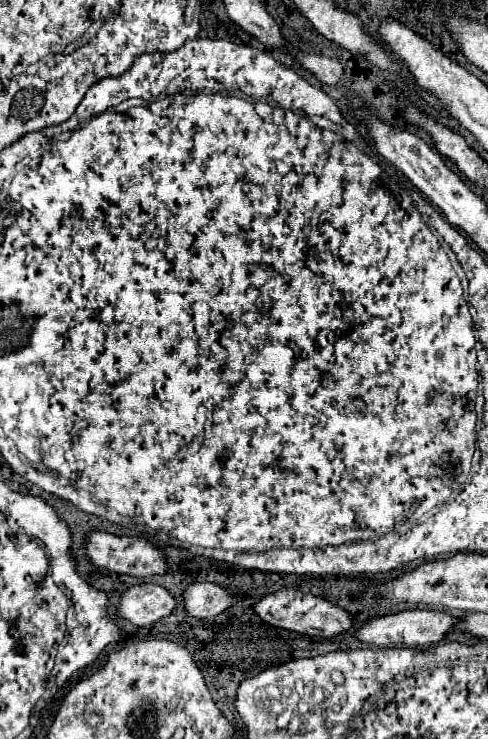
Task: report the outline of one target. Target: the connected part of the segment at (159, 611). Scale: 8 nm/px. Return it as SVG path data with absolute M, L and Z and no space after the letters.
M137 584L123 592L117 614L135 626L147 626L169 616L175 606L173 594L165 588L157 584Z

